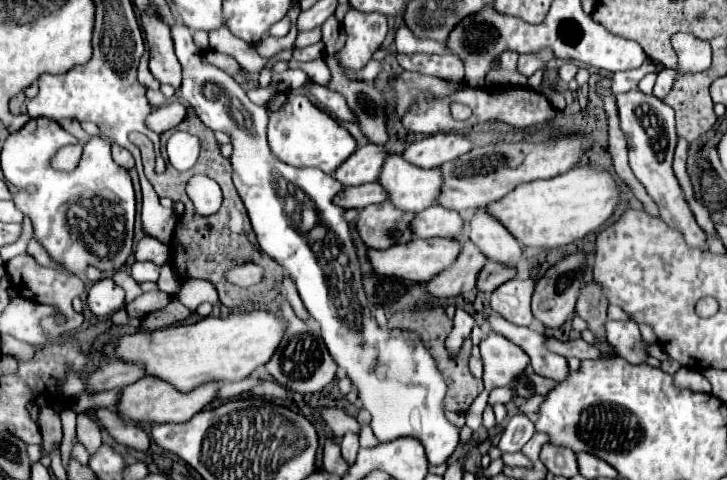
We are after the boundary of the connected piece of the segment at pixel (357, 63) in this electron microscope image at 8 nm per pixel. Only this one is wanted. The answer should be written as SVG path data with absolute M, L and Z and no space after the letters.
M351 8L343 20L347 32L345 48L339 54L343 66L359 70L363 68L375 50L379 50L387 36L387 18L381 14L365 14Z

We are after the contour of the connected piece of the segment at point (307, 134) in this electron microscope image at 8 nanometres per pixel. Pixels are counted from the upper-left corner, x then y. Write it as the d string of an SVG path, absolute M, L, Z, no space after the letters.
M279 92L267 104L269 128L267 138L273 154L297 168L315 166L327 174L333 174L335 168L345 162L357 148L353 136L327 112L319 110L307 96L293 92Z

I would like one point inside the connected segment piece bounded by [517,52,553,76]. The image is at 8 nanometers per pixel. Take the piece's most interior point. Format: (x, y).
(527, 65)

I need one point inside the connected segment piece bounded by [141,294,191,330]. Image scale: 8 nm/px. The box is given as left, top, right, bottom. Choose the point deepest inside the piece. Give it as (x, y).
(175, 312)

